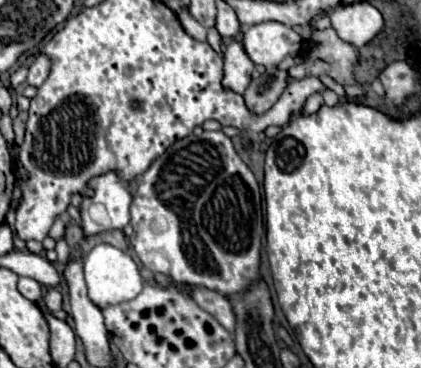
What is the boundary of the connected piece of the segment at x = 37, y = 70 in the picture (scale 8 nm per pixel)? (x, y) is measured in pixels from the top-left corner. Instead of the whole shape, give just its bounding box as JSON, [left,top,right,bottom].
[26,56,50,88]

